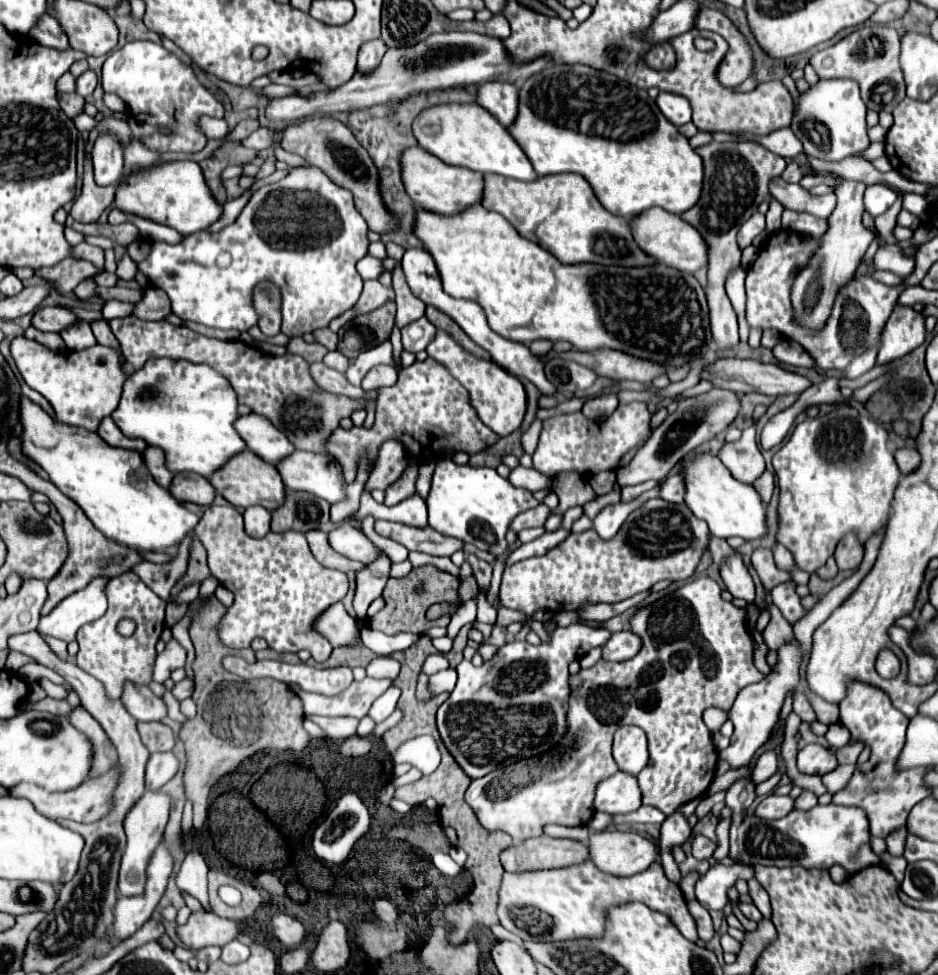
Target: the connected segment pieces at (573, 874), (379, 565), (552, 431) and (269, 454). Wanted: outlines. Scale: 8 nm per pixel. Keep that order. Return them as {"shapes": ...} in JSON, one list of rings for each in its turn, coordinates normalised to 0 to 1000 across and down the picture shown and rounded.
{"shapes":[[[[629,881],[584,893],[537,895],[531,920],[533,949],[559,965],[595,967],[616,961],[642,961],[646,930],[665,928],[672,924],[684,924],[691,930],[710,936],[725,957],[731,959],[731,963],[744,965],[742,947],[731,932],[727,914],[719,904],[710,902],[704,885],[695,885],[689,893],[674,899],[644,895]]],[[[403,567],[401,577],[390,579],[386,586],[380,586],[380,608],[377,608],[377,627],[382,635],[390,633],[390,625],[397,614],[407,610],[407,604],[415,594],[417,575],[409,569]]],[[[689,413],[659,415],[659,419],[644,432],[625,430],[618,422],[595,426],[580,432],[576,454],[569,465],[569,481],[591,489],[599,483],[614,483],[618,487],[633,487],[659,479],[667,463],[687,454],[693,448],[693,422]]],[[[275,424],[256,426],[249,432],[249,440],[254,446],[258,446],[262,458],[288,477],[296,475],[309,467],[309,463],[313,463],[313,456],[305,450],[305,446],[301,446],[301,442],[296,442],[284,428],[279,430]]]]}

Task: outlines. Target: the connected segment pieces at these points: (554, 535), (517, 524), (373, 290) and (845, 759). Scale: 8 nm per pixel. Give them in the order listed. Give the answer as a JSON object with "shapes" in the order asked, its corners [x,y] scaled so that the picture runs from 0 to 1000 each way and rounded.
{"shapes":[[[[593,543],[593,545],[588,545],[588,547],[582,545],[582,547],[576,549],[574,553],[565,555],[565,557],[561,557],[561,559],[554,559],[550,565],[546,565],[544,571],[539,573],[539,582],[546,579],[546,577],[550,577],[550,575],[557,575],[557,573],[584,567],[584,565],[591,563],[595,557],[599,557],[606,549],[608,549],[608,545],[603,545],[603,543]]],[[[576,516],[574,520],[554,526],[546,534],[546,543],[552,547],[554,543],[561,543],[561,541],[580,541],[580,536],[582,536],[584,530],[586,530],[586,522],[580,516]]],[[[401,286],[388,288],[388,298],[386,298],[382,311],[380,311],[375,317],[369,319],[367,323],[355,327],[352,330],[352,337],[360,342],[360,339],[373,329],[373,327],[376,327],[380,322],[392,321],[392,319],[397,319],[397,317],[409,313],[414,307],[420,307],[420,298],[418,298],[418,296],[405,292]]],[[[904,762],[902,766],[891,768],[891,778],[896,785],[904,785],[904,783],[913,785],[913,778],[919,772],[919,768],[921,768],[921,762]]]]}

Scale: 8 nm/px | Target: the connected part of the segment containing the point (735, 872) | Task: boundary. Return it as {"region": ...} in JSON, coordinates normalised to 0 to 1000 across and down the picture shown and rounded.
{"region":[[[763,885],[741,907],[742,923],[755,934],[772,932],[772,928],[776,926],[776,918],[774,918],[776,910],[780,910],[787,899],[797,902],[800,897],[802,897],[802,891],[797,887],[793,889],[793,887],[785,885],[780,889],[774,889],[770,885]]]}

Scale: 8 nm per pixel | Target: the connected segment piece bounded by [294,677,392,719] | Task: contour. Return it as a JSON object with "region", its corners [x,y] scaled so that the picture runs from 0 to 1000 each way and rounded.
{"region":[[[386,696],[386,698],[375,698],[375,703],[365,709],[362,713],[356,715],[348,715],[348,713],[339,713],[339,711],[324,711],[313,707],[320,717],[324,719],[324,731],[333,733],[373,733],[373,735],[382,735],[386,737],[394,723],[416,705],[418,701],[414,696],[401,698],[401,696]]]}

